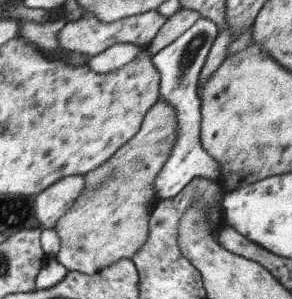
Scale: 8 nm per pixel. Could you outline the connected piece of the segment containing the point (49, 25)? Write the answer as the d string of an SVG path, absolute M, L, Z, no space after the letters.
M60 17L56 21L33 21L22 20L21 31L19 36L24 37L27 41L42 49L54 49L54 51L62 50L58 45L58 30L62 28L68 21L68 17Z

